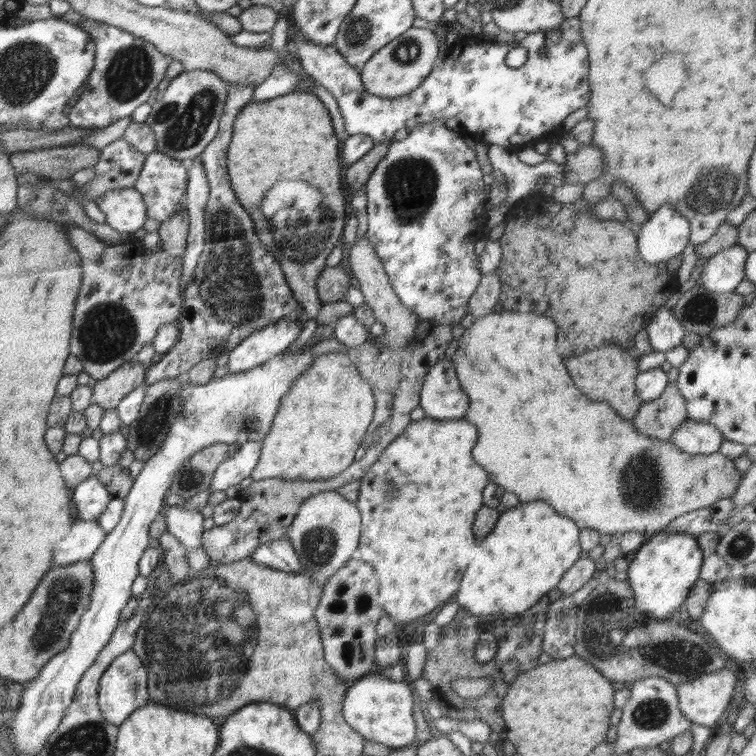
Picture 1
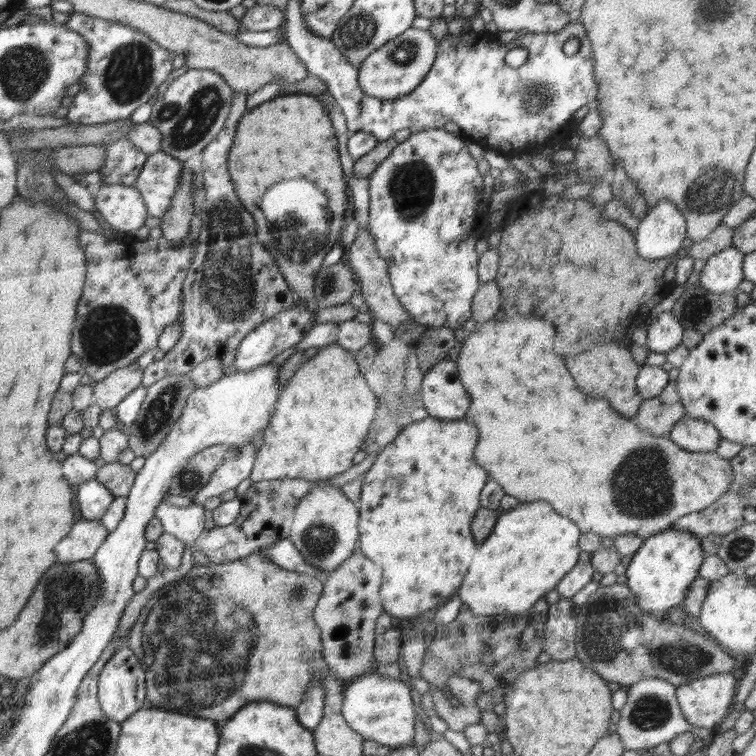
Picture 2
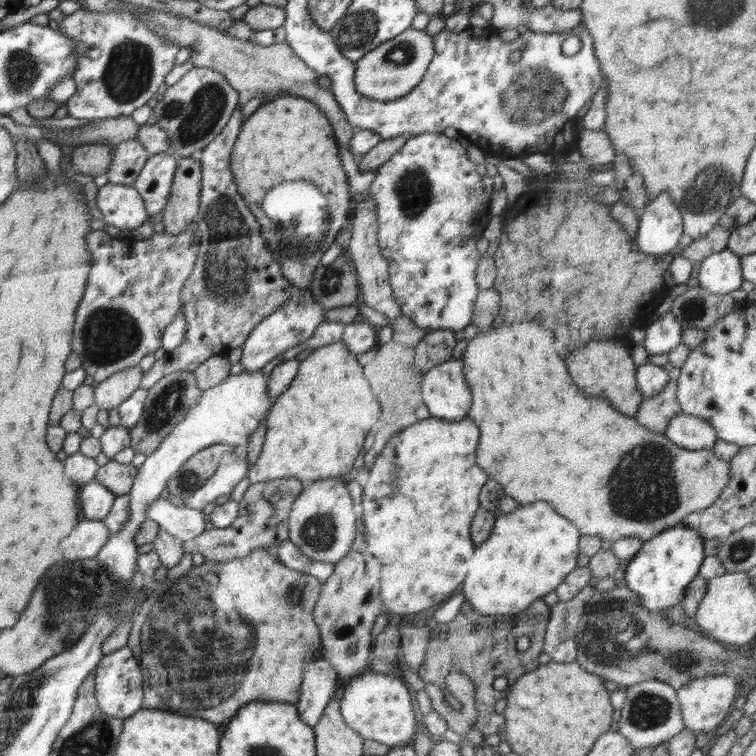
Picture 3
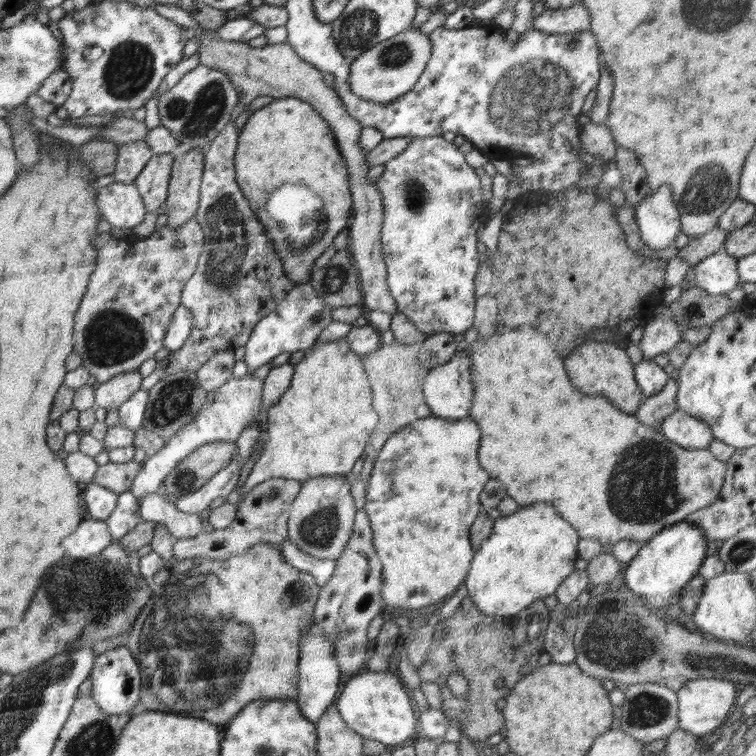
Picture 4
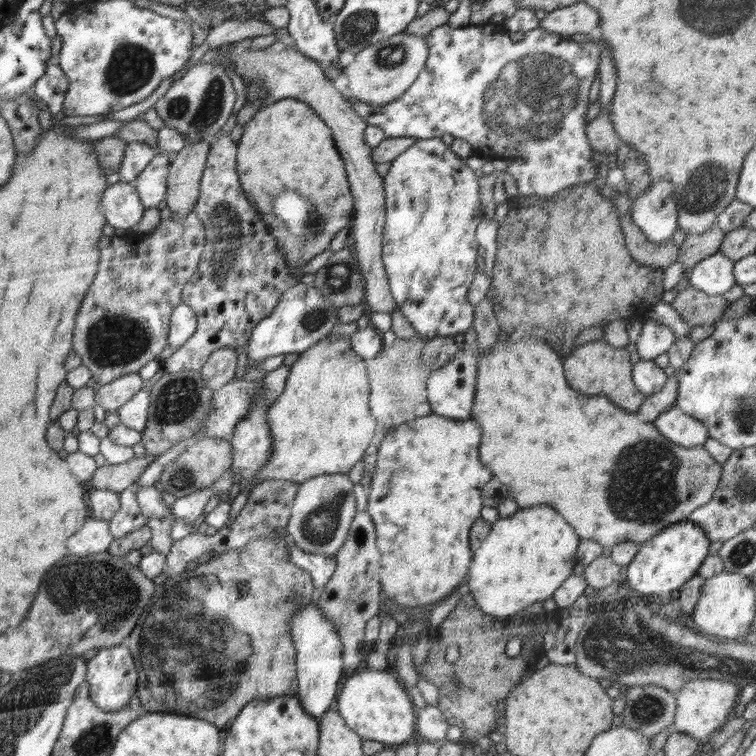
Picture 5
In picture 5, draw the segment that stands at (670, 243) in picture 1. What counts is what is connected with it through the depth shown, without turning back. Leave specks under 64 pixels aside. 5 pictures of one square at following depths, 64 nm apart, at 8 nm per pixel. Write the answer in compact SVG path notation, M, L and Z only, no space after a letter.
M662 178L656 184L650 184L638 198L635 198L631 204L632 221L642 230L644 236L648 238L648 242L654 242L661 247L661 251L665 251L668 242L672 238L672 234L678 230L678 208L674 200L674 188L668 178Z

